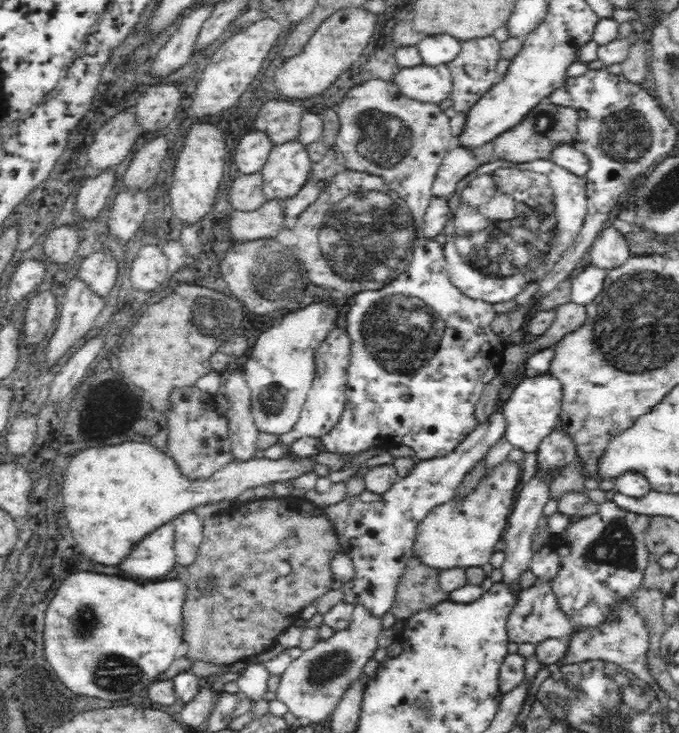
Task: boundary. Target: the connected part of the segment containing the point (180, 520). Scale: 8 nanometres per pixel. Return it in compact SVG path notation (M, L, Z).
M191 511L182 512L169 522L174 533L175 560L188 566L197 555L203 522Z

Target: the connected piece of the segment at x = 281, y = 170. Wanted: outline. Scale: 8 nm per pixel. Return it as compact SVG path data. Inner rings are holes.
M288 141L273 145L259 172L263 176L263 193L269 200L294 196L307 181L311 171L311 160L307 155L305 145L300 141Z

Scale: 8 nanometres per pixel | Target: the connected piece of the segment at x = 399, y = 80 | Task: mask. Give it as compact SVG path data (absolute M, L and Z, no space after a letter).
M446 64L401 67L393 78L400 92L420 102L438 104L449 98L452 81Z

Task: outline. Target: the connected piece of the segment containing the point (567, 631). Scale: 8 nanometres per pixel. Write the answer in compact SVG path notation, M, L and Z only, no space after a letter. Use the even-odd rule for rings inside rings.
M537 578L532 586L521 590L519 600L507 620L510 642L536 644L545 638L569 637L580 627L580 621L562 609L553 584L551 578Z

